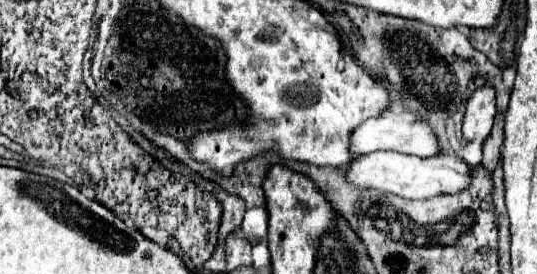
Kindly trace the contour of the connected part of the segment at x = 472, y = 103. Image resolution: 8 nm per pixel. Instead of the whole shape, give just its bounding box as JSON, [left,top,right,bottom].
[464,88,496,142]

